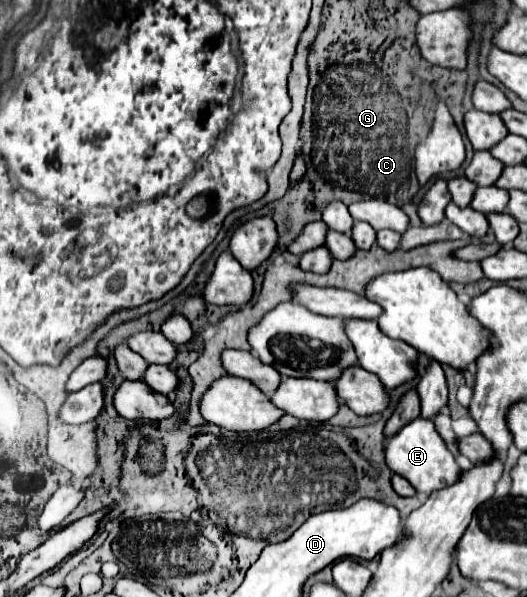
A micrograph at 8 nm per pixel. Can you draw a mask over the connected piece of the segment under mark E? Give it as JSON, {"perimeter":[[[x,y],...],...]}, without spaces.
{"perimeter":[[[415,418],[409,424],[405,424],[397,434],[385,438],[385,460],[395,474],[405,476],[419,494],[427,496],[433,490],[451,486],[461,474],[453,452],[443,444],[443,438],[439,436],[439,432],[435,432],[433,422],[425,418]]]}

